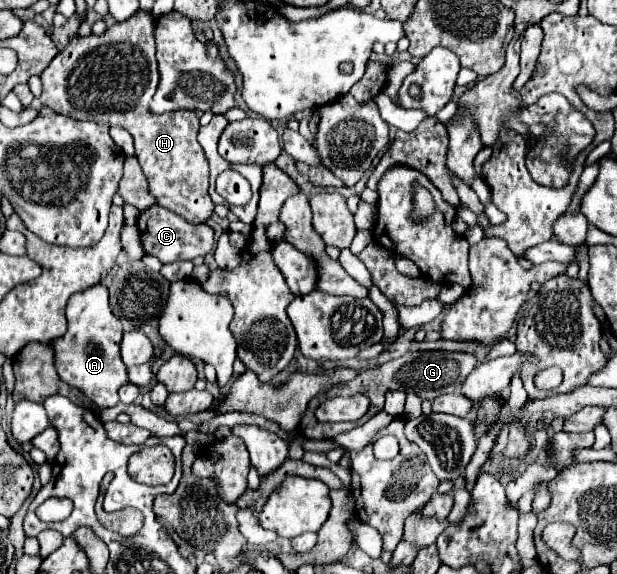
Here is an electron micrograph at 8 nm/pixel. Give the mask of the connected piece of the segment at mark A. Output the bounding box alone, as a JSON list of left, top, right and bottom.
[51,283,127,409]

